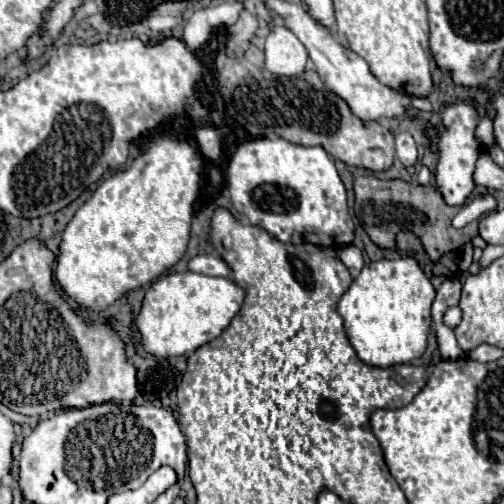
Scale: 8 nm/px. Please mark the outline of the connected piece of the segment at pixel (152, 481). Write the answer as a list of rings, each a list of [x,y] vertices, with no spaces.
[[[162,466],[160,470],[156,470],[156,472],[148,478],[148,482],[146,482],[144,486],[172,486],[172,484],[176,484],[176,482],[178,482],[176,472],[174,472],[170,466]]]

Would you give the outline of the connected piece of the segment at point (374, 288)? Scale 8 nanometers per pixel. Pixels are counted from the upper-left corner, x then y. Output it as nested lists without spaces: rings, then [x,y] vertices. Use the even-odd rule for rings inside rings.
[[[412,256],[396,260],[376,260],[366,264],[358,278],[338,300],[338,312],[358,358],[370,366],[390,368],[420,358],[428,346],[428,328],[432,322],[430,308],[436,290],[424,276]]]

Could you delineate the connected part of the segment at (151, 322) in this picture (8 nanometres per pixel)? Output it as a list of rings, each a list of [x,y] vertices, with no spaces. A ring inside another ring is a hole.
[[[194,272],[166,274],[146,290],[140,312],[134,320],[140,332],[140,344],[156,358],[182,356],[196,350],[222,334],[240,310],[244,296],[246,292],[230,278],[212,278]]]

